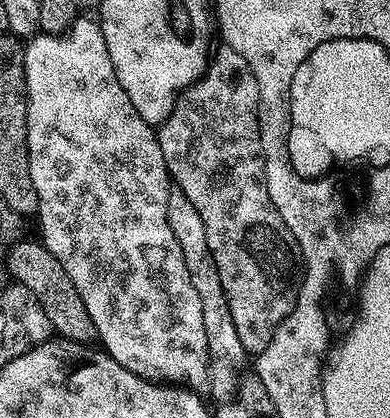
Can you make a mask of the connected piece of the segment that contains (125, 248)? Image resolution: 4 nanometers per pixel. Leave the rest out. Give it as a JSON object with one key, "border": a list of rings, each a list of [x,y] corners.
{"border":[[[84,16],[78,17],[64,34],[43,34],[28,39],[23,46],[25,52],[25,103],[27,104],[27,144],[25,151],[29,153],[31,168],[31,184],[37,194],[36,221],[41,221],[40,241],[63,264],[67,276],[71,276],[71,284],[75,284],[75,292],[83,300],[83,308],[87,308],[87,316],[97,329],[97,337],[106,354],[110,354],[123,368],[141,378],[150,379],[158,384],[172,384],[192,392],[201,392],[209,385],[209,350],[207,348],[207,332],[203,332],[203,304],[199,304],[199,296],[191,285],[191,276],[187,272],[187,264],[183,264],[183,252],[175,240],[175,232],[167,224],[167,196],[171,189],[169,169],[163,160],[163,148],[159,148],[157,130],[149,126],[135,112],[135,104],[127,100],[127,92],[119,84],[115,76],[115,68],[111,64],[111,56],[107,56],[107,44],[103,40],[103,32],[96,21]]]}

